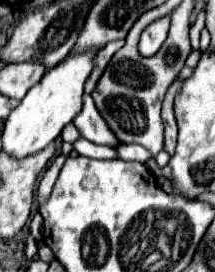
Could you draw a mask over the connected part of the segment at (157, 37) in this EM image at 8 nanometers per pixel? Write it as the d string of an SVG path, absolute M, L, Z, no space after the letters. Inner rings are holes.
M169 16L149 24L143 34L141 34L141 40L139 40L139 54L141 56L153 56L161 44L163 44L163 38L167 38L167 30L169 30Z

